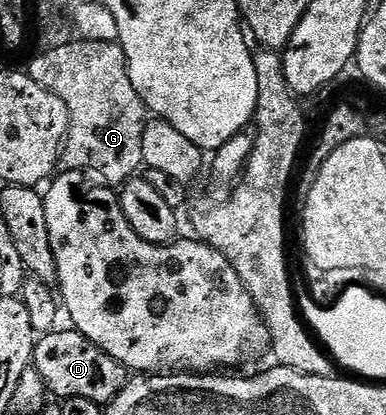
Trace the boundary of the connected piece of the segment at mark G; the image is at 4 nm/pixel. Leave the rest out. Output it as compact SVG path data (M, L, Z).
M73 39L65 47L39 51L31 61L29 72L33 80L41 83L41 87L53 91L53 95L57 95L57 99L61 99L61 103L65 103L69 111L67 140L63 142L61 154L61 165L64 170L92 169L107 180L104 182L122 183L130 181L144 168L141 139L145 135L149 110L141 95L137 95L137 87L133 87L133 79L129 79L125 51L118 43Z

